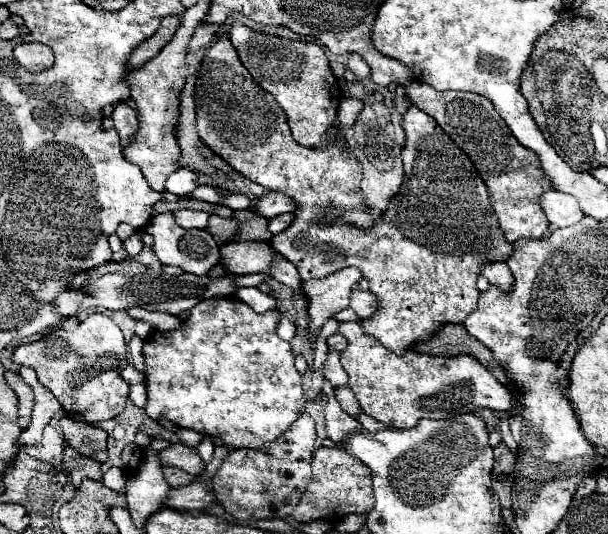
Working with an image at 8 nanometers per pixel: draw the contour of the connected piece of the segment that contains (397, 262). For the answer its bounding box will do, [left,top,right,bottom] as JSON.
[195,38,513,356]

